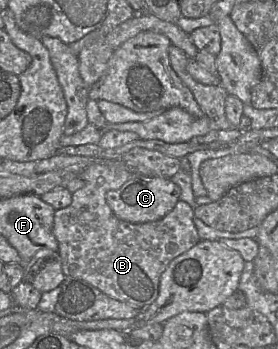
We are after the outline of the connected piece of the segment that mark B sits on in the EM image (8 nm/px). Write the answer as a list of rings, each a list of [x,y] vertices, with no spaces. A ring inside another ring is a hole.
[[[94,162],[86,167],[82,171],[85,185],[72,193],[69,206],[55,210],[52,231],[58,242],[58,255],[66,277],[82,279],[107,296],[142,310],[157,298],[160,276],[168,264],[196,245],[200,238],[193,222],[194,208],[185,201],[178,200],[167,215],[153,222],[134,224],[116,217],[106,202],[106,193],[120,188],[131,177],[132,172],[124,163]]]

